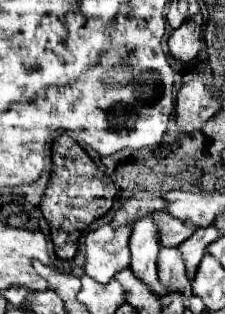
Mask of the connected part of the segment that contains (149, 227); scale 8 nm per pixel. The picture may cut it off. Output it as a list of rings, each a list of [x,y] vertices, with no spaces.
[[[153,214],[141,216],[133,222],[133,234],[129,240],[131,248],[131,270],[157,294],[165,296],[167,288],[159,284],[157,276],[157,254],[159,254],[159,226],[153,220]]]

